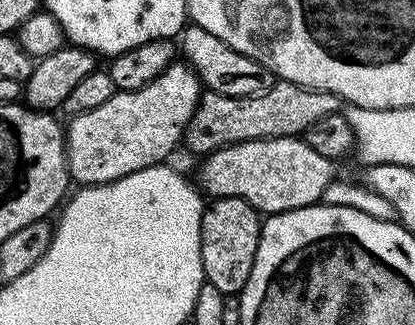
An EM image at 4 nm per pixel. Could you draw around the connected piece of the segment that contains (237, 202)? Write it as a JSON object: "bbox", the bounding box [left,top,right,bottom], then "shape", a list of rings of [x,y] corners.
{"bbox":[201,195,263,297],"shape":[[[226,195],[214,198],[210,203],[213,204],[210,207],[208,204],[201,213],[201,260],[205,282],[215,285],[215,289],[219,289],[221,295],[237,297],[247,285],[247,277],[251,277],[251,265],[255,265],[255,253],[259,249],[263,219],[250,203],[239,197]]]}

